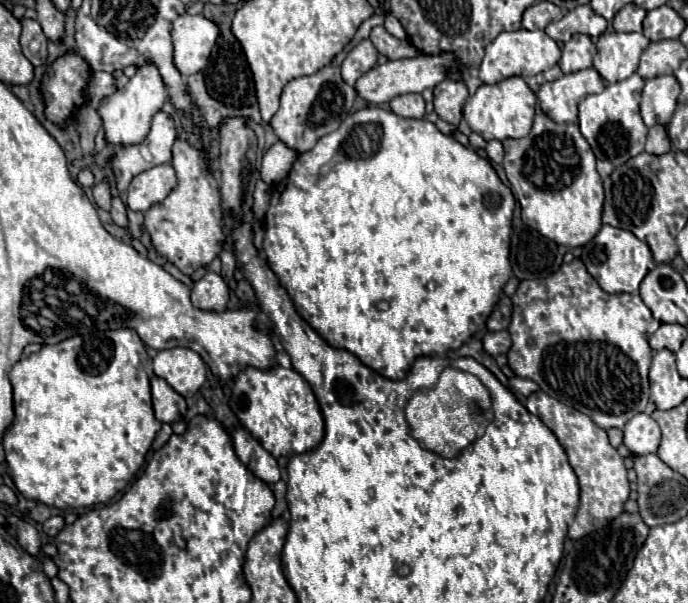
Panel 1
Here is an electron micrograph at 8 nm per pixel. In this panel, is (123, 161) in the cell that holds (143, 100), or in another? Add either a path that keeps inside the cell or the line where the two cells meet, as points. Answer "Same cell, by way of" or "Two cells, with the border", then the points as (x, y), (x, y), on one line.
Two cells, with the border (116, 148), (128, 147), (131, 145), (142, 143), (147, 138), (147, 135), (149, 135), (150, 133), (153, 117), (160, 110), (163, 109)

